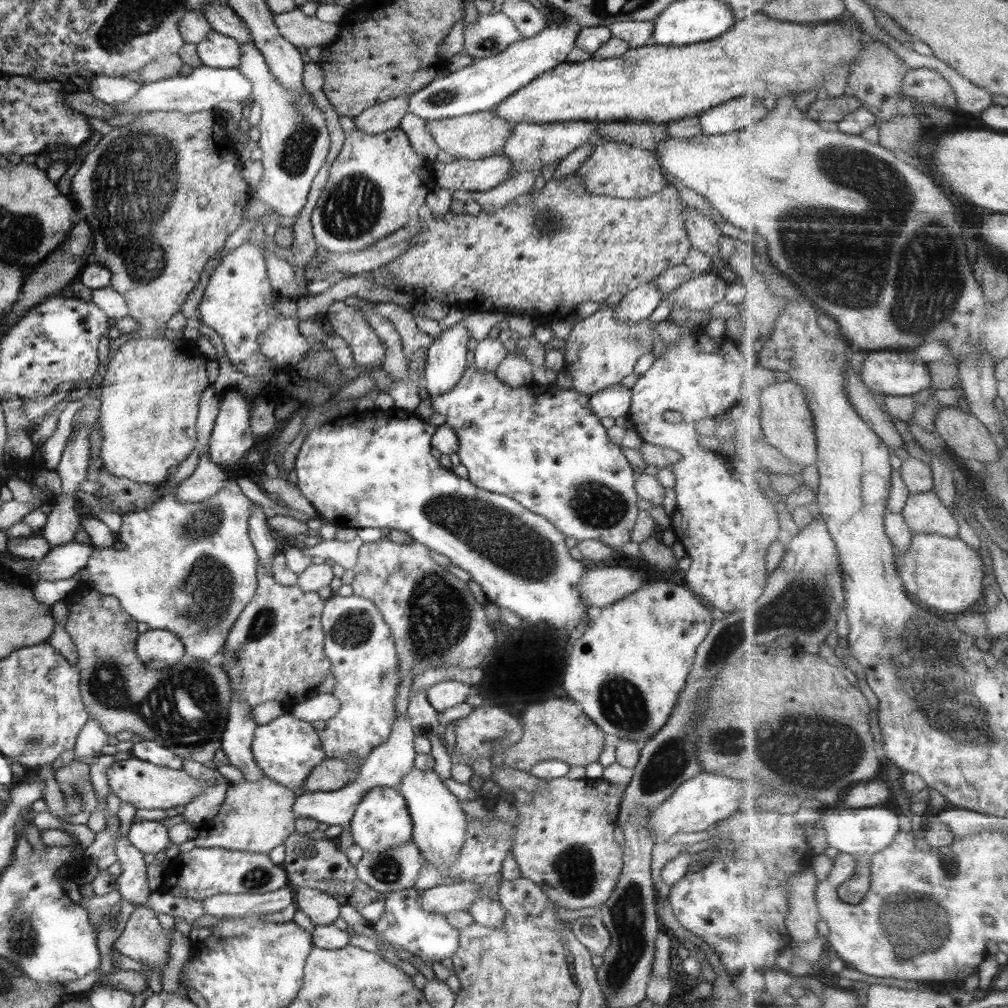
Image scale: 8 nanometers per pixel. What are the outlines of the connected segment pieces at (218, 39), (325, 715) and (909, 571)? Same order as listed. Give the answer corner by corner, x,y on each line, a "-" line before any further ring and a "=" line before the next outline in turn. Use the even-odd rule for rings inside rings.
214,29
196,45
196,50
204,67
237,69
240,66
240,43
=
320,694
292,705
288,710
295,718
313,723
332,720
338,713
340,702
332,694
=
914,533
914,544
910,551
900,554
900,569
906,588
927,607
966,614
973,612
986,598
988,579
982,555
962,538

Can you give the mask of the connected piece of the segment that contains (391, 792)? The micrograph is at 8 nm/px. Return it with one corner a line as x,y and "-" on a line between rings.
388,786
370,788
361,797
349,826
354,843
358,844
364,852
384,852
413,840
413,824
407,803
398,790

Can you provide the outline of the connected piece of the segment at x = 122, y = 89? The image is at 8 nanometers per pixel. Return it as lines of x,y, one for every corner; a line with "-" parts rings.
93,75
88,81
88,93
104,104
124,103
138,93
140,84
126,77

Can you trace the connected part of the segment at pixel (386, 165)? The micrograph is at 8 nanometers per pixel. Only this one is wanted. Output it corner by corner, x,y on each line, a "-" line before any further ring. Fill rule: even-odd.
356,127
350,134
346,133
338,156
329,166
327,184
310,219
315,242
328,253
336,254
354,253
368,248
417,220
420,207
425,204
426,196
435,187
433,163
412,149
406,133
401,128
371,135

